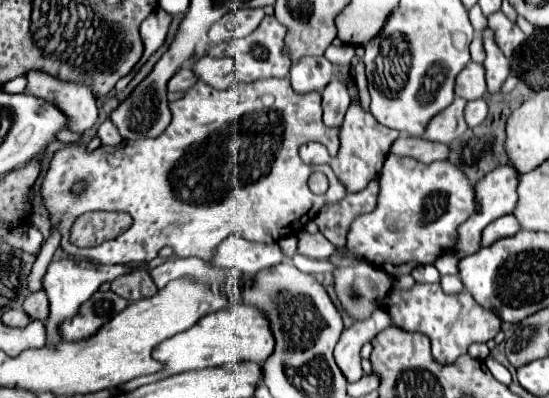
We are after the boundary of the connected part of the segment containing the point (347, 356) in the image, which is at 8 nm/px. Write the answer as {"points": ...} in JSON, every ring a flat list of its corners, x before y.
{"points":[[378,308,372,316,362,322,354,322,350,328,342,332,334,350,334,358,340,370,344,372,344,376,348,378,348,382,356,382,364,374,360,366,362,346,370,342,382,328,387,328,389,325,392,325,391,317,386,314,386,310]]}

